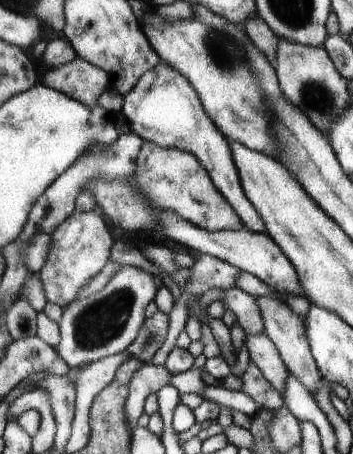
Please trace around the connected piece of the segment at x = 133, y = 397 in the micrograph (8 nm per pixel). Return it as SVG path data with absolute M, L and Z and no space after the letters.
M144 364L130 380L128 397L125 401L125 414L131 428L137 427L137 420L144 411L145 400L149 394L164 386L171 386L173 375L163 365Z

